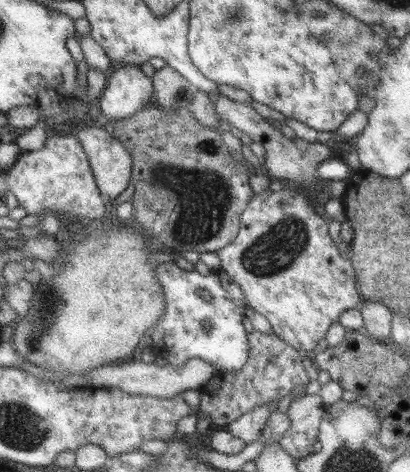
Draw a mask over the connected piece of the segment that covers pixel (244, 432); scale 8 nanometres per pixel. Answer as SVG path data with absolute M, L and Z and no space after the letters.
M269 402L265 405L249 409L249 412L244 412L235 420L229 422L229 424L221 427L227 429L230 435L241 439L244 443L250 443L258 440L265 420L275 410L276 402Z

